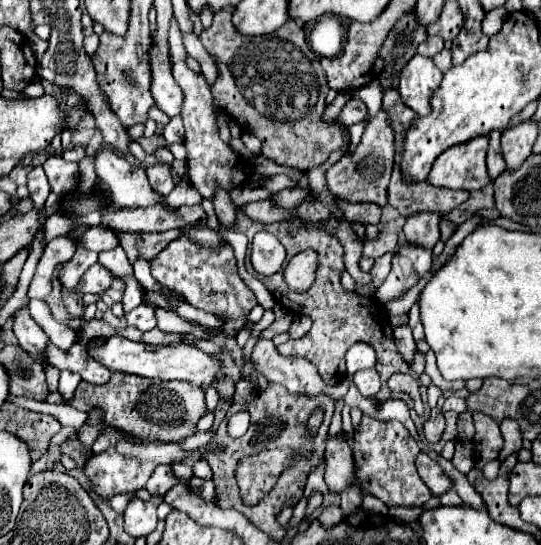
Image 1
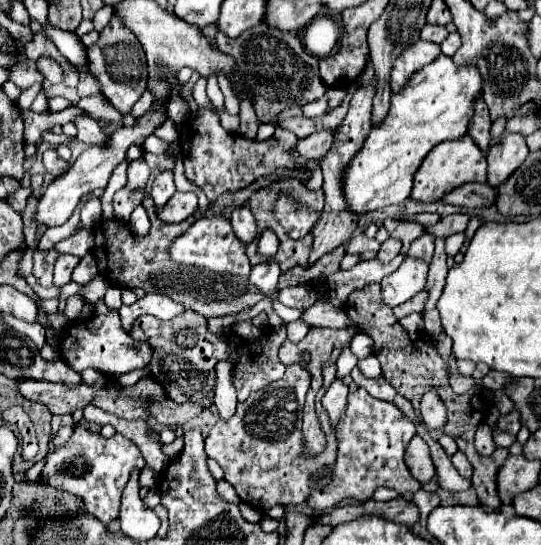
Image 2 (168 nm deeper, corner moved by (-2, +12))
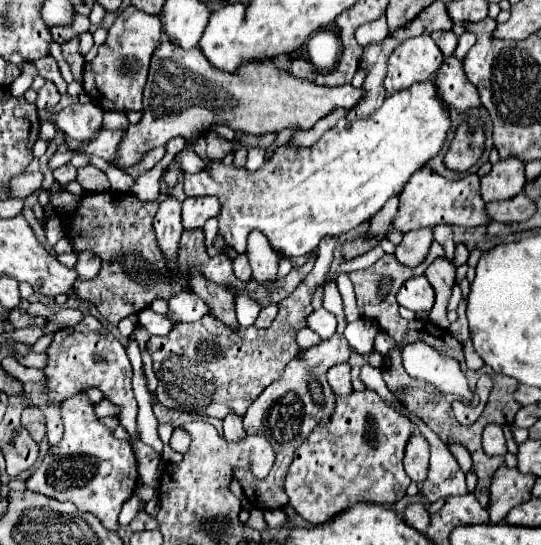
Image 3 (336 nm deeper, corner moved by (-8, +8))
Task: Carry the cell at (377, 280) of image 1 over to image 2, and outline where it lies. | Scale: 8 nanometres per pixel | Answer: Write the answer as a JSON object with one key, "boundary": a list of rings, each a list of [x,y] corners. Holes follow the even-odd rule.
{"boundary":[[[387,238],[387,240],[381,244],[381,250],[379,250],[379,254],[377,254],[377,260],[381,260],[381,262],[391,262],[399,252],[401,252],[401,240],[399,240],[399,238]]]}

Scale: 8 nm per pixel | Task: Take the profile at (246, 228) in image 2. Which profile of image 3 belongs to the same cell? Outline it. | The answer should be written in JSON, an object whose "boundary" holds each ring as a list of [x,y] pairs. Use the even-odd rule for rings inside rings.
{"boundary":[[[251,232],[247,238],[247,258],[253,270],[253,278],[259,282],[269,282],[277,278],[279,254],[271,248],[269,240],[261,232]]]}

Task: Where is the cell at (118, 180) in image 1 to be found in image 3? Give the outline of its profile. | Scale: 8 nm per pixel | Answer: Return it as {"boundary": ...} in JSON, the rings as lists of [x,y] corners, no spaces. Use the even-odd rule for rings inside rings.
{"boundary":[[[71,104],[63,108],[61,112],[47,112],[39,110],[39,118],[45,122],[57,124],[69,138],[77,142],[89,142],[93,140],[101,120],[103,120],[103,110],[97,108],[97,104]]]}

